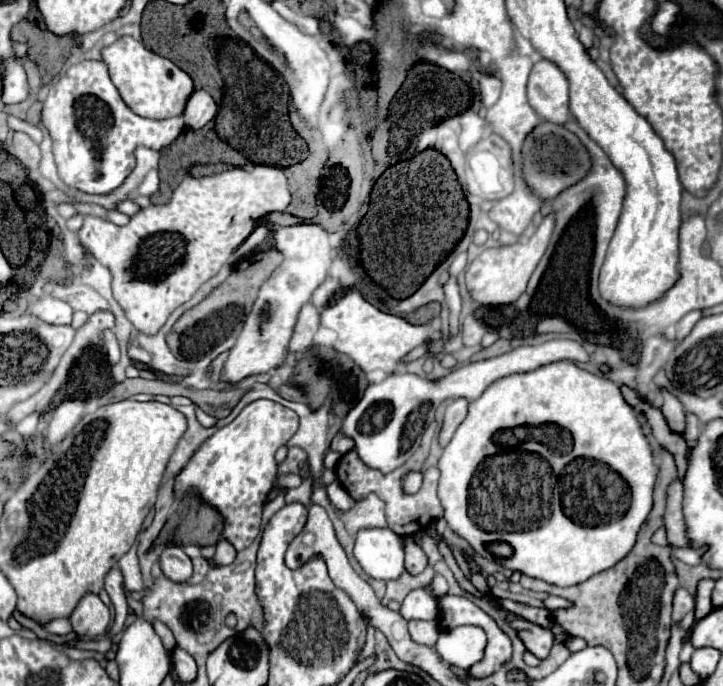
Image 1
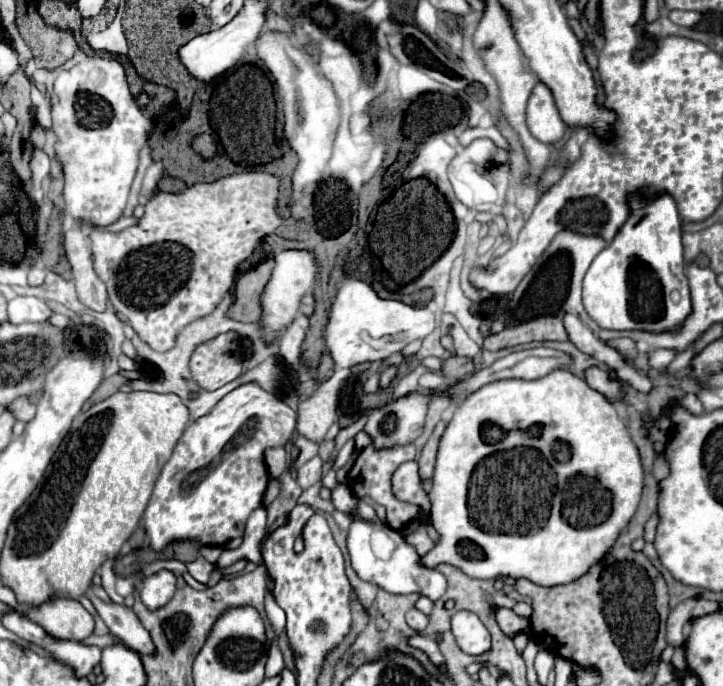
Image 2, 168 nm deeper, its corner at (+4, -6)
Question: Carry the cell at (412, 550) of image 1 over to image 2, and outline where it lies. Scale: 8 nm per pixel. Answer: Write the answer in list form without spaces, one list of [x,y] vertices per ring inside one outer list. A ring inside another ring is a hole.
[[[554,369],[548,375],[534,381],[504,379],[504,381],[488,383],[476,389],[474,393],[470,393],[456,407],[450,425],[442,433],[438,455],[436,455],[436,477],[432,477],[432,489],[428,493],[430,503],[434,507],[430,509],[430,517],[434,517],[432,523],[440,535],[440,541],[434,543],[434,549],[426,557],[422,557],[422,561],[426,563],[426,567],[448,563],[464,571],[468,577],[476,577],[476,579],[494,579],[494,577],[508,575],[514,579],[526,577],[532,583],[544,587],[570,583],[570,579],[582,577],[586,573],[586,567],[590,567],[590,563],[598,563],[598,559],[602,559],[602,555],[606,555],[606,551],[610,549],[610,543],[614,543],[614,539],[622,533],[622,527],[630,523],[640,503],[642,483],[644,483],[644,471],[642,471],[640,455],[628,435],[628,429],[618,419],[614,405],[606,401],[604,395],[598,395],[598,391],[590,389],[584,379],[576,377],[568,369]]]

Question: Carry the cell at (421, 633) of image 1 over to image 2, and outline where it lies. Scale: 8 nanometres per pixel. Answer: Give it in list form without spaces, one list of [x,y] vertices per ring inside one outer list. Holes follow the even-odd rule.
[[[412,607],[412,609],[406,613],[406,623],[408,623],[412,629],[422,631],[422,629],[426,629],[426,625],[428,625],[428,617],[426,617],[422,611],[418,611],[416,607]]]

